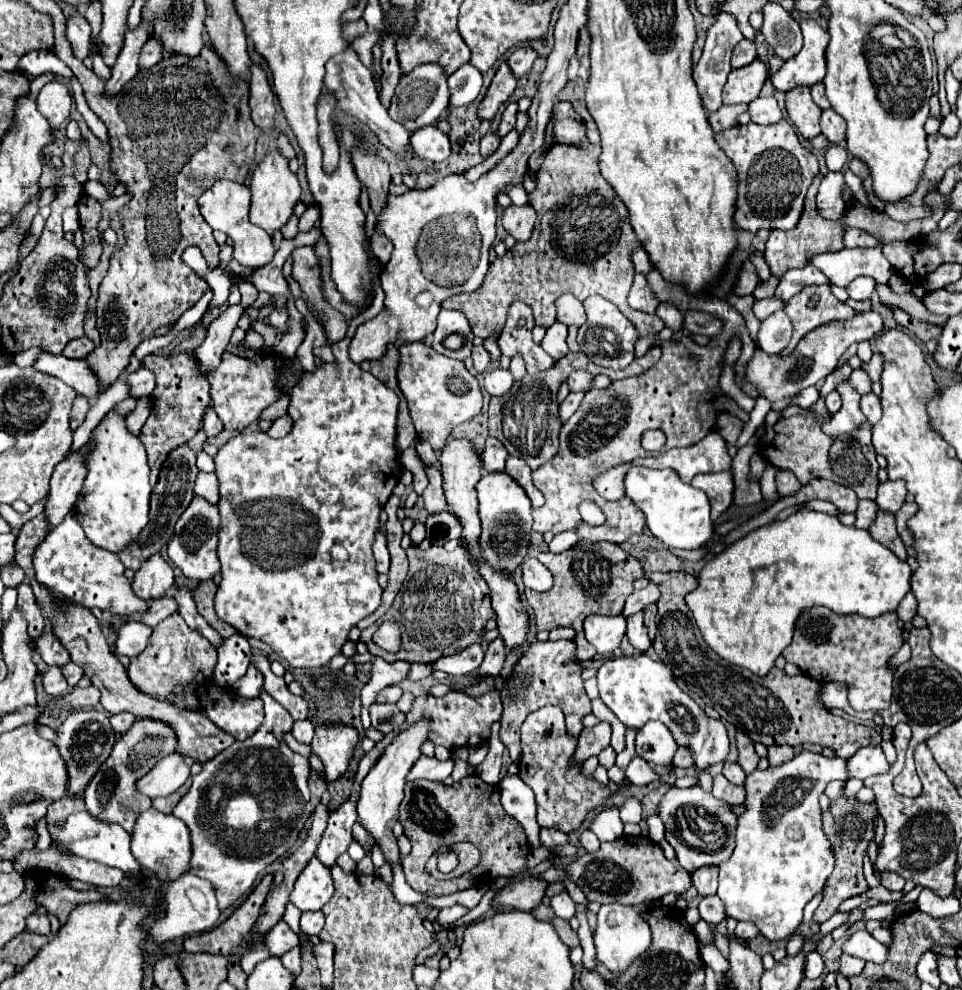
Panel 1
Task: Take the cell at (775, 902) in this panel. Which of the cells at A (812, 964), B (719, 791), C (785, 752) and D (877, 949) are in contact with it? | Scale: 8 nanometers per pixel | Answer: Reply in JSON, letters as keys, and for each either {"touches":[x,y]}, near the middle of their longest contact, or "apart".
{"A":"apart","B":{"touches":[746,793]},"C":{"touches":[783,762]},"D":"apart"}

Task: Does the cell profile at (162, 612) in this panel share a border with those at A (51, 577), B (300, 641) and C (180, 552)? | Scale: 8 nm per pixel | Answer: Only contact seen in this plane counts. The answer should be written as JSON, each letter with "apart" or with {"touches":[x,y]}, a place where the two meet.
{"A":{"touches":[146,612]},"B":"apart","C":"apart"}

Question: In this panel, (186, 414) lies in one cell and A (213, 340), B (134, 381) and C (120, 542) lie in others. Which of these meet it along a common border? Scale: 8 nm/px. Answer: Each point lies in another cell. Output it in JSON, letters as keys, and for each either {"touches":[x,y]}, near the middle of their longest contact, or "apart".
{"A":{"touches":[198,364]},"B":{"touches":[155,378]},"C":{"touches":[147,459]}}

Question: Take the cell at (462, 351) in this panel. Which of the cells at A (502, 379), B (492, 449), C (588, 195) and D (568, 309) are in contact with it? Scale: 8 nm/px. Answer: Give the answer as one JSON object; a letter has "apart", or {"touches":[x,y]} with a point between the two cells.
{"A":"apart","B":"apart","C":{"touches":[465,316]},"D":"apart"}

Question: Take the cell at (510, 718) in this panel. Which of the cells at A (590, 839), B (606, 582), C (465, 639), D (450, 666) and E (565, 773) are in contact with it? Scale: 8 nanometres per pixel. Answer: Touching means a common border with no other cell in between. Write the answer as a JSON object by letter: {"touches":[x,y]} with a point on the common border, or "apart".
{"A":"apart","B":{"touches":[573,653]},"C":"apart","D":"apart","E":{"touches":[535,711]}}

